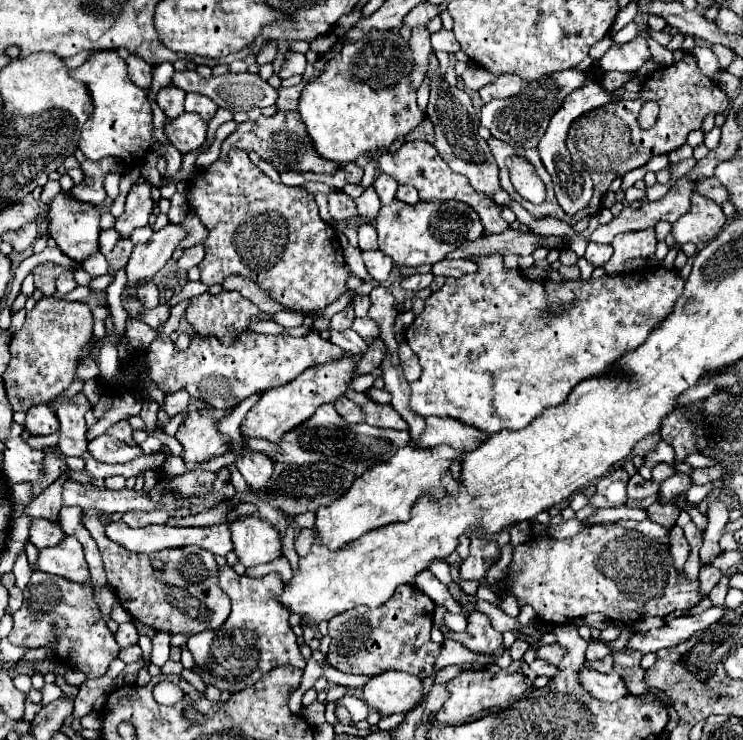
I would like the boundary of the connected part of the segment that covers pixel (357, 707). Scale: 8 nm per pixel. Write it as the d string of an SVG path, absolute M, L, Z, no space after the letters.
M345 695L341 700L337 700L337 704L346 707L354 723L367 719L369 707L361 699Z

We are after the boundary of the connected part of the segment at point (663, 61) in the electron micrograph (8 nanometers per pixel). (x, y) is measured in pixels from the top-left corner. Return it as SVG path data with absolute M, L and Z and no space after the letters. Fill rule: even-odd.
M646 27L643 31L644 37L648 42L651 56L654 62L659 67L667 67L674 64L673 53L669 51L666 47L660 45L656 40L654 40L649 34L649 28Z

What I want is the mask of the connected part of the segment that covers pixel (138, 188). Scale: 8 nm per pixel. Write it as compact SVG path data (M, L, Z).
M137 182L129 190L127 202L125 202L125 212L115 220L113 228L121 234L121 238L129 238L135 228L147 226L151 212L153 212L151 184L149 182Z

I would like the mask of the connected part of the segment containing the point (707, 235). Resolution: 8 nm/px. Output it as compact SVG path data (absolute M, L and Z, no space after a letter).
M693 194L689 212L679 216L679 220L673 224L673 236L679 246L687 242L701 246L719 234L725 220L727 218L719 204Z

